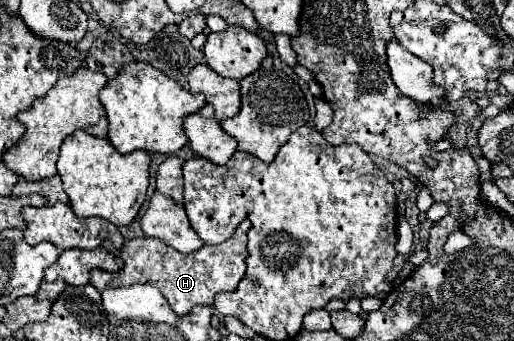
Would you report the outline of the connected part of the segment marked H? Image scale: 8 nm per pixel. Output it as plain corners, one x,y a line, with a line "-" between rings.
244,220
238,230
234,232
232,238
222,242
220,246
202,246
198,252
192,254
180,254
166,246
158,238
134,238
128,244
120,248
120,258
124,260
124,270
116,274
108,274
104,270
90,272
90,284
98,288
100,292
104,288
120,288
120,286
130,286
130,284
150,284
158,286
164,298
168,300
170,308
178,314
184,316
190,312
190,308
198,304
210,306
214,302
214,296
218,292
232,292
238,282
246,274
246,234
250,230
250,222

